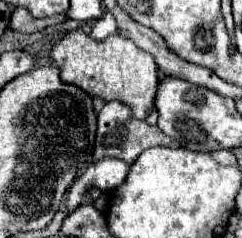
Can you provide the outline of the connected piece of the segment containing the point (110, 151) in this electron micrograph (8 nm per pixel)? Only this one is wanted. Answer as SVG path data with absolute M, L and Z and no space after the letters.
M108 101L102 111L98 113L98 133L96 133L96 145L94 145L94 161L102 157L116 157L126 163L134 163L138 155L154 145L164 145L164 147L180 147L178 141L172 137L164 135L156 125L148 125L146 121L136 121L132 119L132 111L128 105L120 101Z

